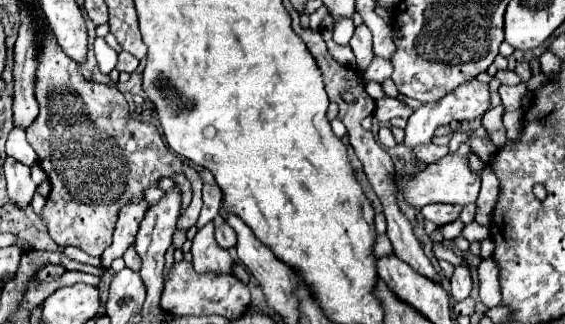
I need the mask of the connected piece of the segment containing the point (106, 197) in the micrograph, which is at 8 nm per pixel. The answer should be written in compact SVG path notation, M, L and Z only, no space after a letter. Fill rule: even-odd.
M50 32L42 42L34 90L40 114L26 132L30 146L38 154L38 164L46 172L52 186L42 220L46 222L46 228L56 244L76 246L90 256L100 256L112 244L120 208L130 202L142 202L148 188L158 186L162 178L172 178L174 174L184 174L194 190L190 206L178 218L178 228L188 230L196 224L202 194L200 174L162 142L154 124L130 114L128 102L118 88L84 80L76 68L76 62L64 54ZM100 122L106 126L100 128ZM96 174L106 178L94 178ZM96 194L98 210L94 212L90 210L94 208L94 198L90 196Z

